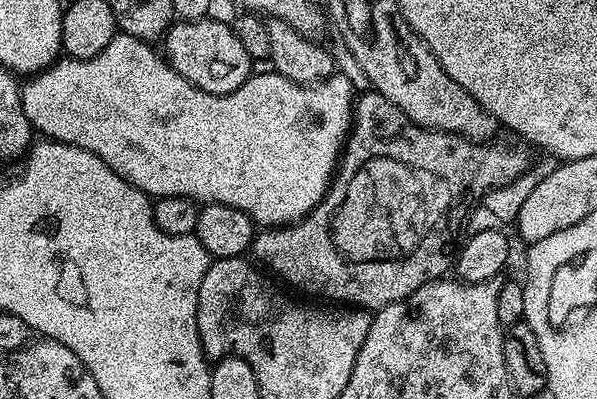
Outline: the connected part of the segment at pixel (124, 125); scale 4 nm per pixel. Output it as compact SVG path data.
M117 33L108 48L89 60L79 58L63 57L54 63L48 70L27 77L21 83L22 107L24 116L28 116L31 127L38 130L39 135L55 142L68 142L71 146L79 146L104 160L112 172L119 174L124 180L128 180L136 188L140 188L147 196L153 196L158 200L165 200L168 196L180 196L181 198L192 198L199 204L224 204L244 212L254 223L262 228L273 228L276 226L289 226L300 221L304 215L326 195L330 187L330 180L334 177L334 171L338 168L338 160L342 157L347 137L352 129L354 117L354 103L356 101L356 89L345 78L341 72L335 72L323 82L303 84L293 82L277 72L270 74L255 73L244 85L236 88L231 94L209 94L200 88L196 88L184 76L180 76L166 61L161 53L154 54L155 47L148 42L141 42L131 34Z

